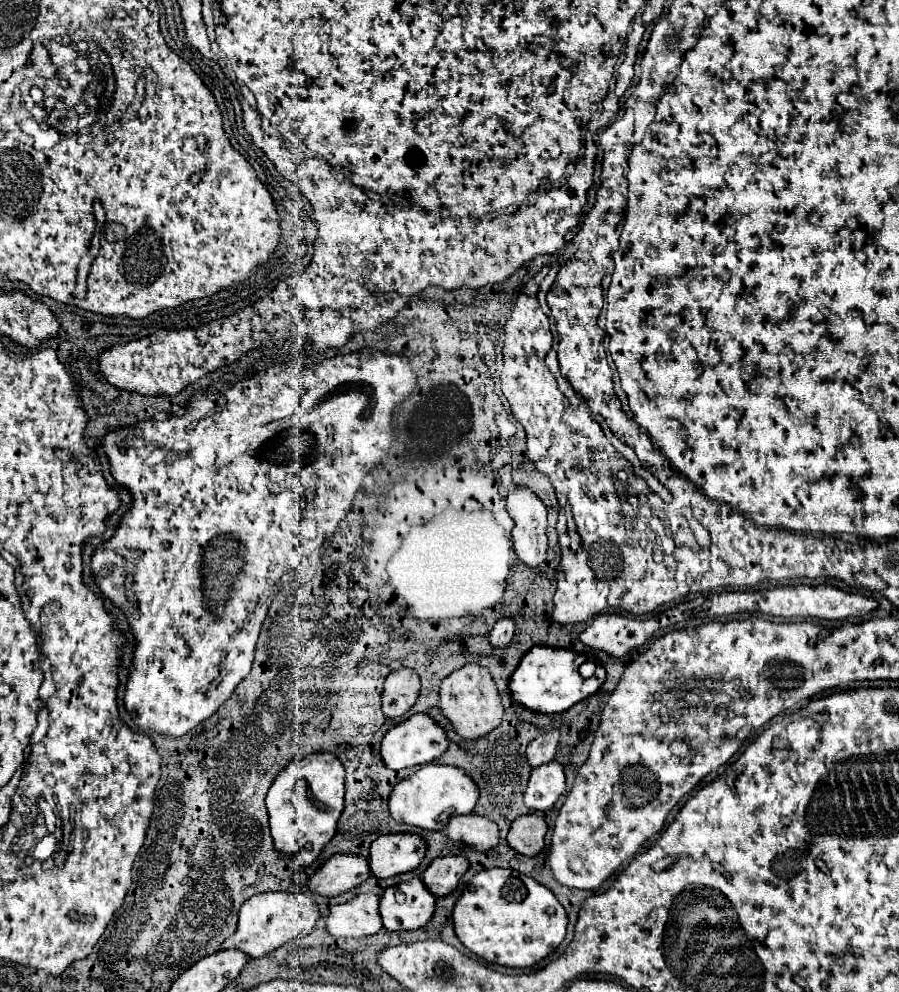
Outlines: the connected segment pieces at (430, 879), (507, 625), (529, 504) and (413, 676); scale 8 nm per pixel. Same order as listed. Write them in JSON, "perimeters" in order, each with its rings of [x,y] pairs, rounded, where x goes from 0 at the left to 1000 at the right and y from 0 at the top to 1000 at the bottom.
{"perimeters":[[[[486,864],[468,882],[468,888],[484,904],[499,902],[513,882],[522,876],[522,868],[517,864]]],[[[560,622],[551,628],[551,632],[544,636],[542,644],[548,652],[564,652],[571,644],[571,636],[573,636],[573,626],[568,622]]],[[[575,491],[564,499],[564,515],[573,525],[568,541],[577,566],[586,572],[600,572],[608,559],[608,513],[604,505],[588,493]]],[[[444,674],[433,678],[424,699],[424,715],[430,725],[451,721],[466,703],[466,680],[459,674]]]]}

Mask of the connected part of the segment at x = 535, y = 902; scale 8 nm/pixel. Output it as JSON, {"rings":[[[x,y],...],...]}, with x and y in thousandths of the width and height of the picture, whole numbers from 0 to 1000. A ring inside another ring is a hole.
{"rings":[[[539,876],[526,882],[508,906],[504,932],[511,949],[531,965],[560,975],[591,975],[628,947],[631,920],[620,904],[595,886],[571,876]],[[606,914],[617,914],[617,922],[608,922]]]}

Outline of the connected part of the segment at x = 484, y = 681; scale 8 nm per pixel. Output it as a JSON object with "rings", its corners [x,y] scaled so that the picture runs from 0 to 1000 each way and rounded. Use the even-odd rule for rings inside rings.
{"rings":[[[528,668],[517,670],[493,684],[488,695],[488,715],[499,725],[513,745],[535,745],[537,741],[548,737],[560,725],[557,703],[544,680],[544,674]]]}

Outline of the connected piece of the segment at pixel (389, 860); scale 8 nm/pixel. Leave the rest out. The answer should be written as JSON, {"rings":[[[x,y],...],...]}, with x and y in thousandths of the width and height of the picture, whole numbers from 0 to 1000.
{"rings":[[[459,840],[426,842],[413,852],[410,874],[419,886],[459,878],[473,862],[473,848]]]}

